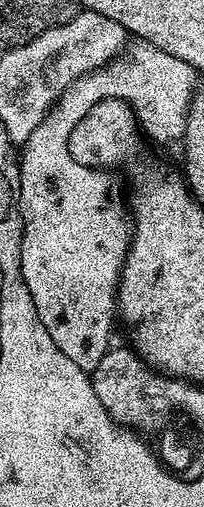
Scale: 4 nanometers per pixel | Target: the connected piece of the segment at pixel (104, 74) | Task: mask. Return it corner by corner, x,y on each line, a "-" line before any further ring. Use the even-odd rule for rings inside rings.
134,41
128,50
113,63
99,67
82,75
70,84
62,93
57,104
32,129
32,137
20,151
20,213
22,214
22,244
20,245
20,269
22,280
28,287
32,297
32,305
36,305
36,313
40,313
40,321
44,321
44,329
48,329
48,337
81,371
93,373
96,365
105,357
112,346
110,330
116,327
116,308
118,305
118,278
122,276
122,266
126,254
130,252
132,219
127,208
118,200
118,183
109,170
101,167
85,167
72,157
68,149
68,137
71,124
62,123
62,111
83,110
85,101
99,99
124,99
127,103
138,103
138,99
150,99
146,107
142,107
142,115
150,115
150,128
145,131
151,140
158,136
158,87
150,83
154,79
154,71
146,71
146,67
174,67
172,53
164,53
151,43

